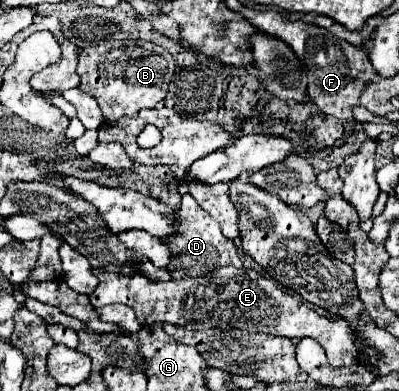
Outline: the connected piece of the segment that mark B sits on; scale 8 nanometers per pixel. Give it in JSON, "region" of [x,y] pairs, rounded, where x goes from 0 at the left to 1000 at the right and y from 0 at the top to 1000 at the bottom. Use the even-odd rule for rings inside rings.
{"region":[[[301,102],[211,123],[201,133],[190,184],[201,189],[201,225],[236,246],[261,302],[286,312],[306,297],[341,302],[356,276],[386,276],[396,261],[406,261],[421,240],[436,174],[441,153],[421,128],[361,102]]]}

